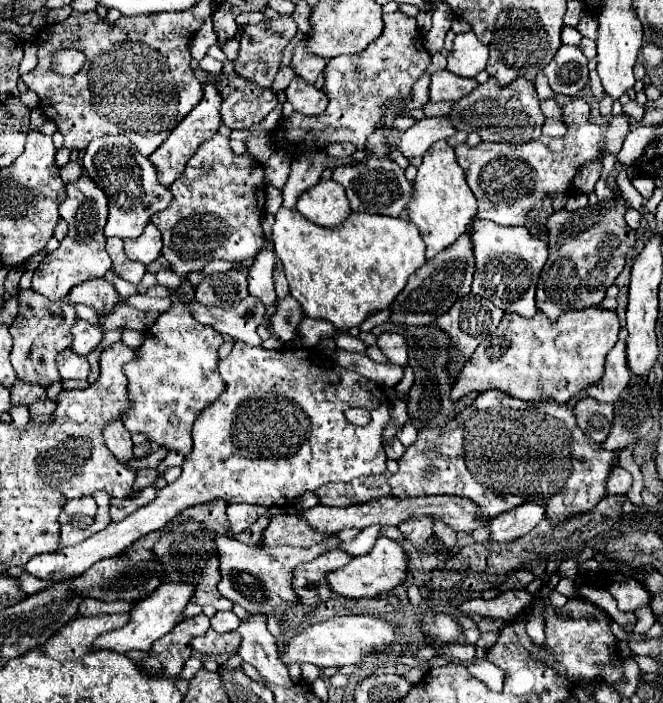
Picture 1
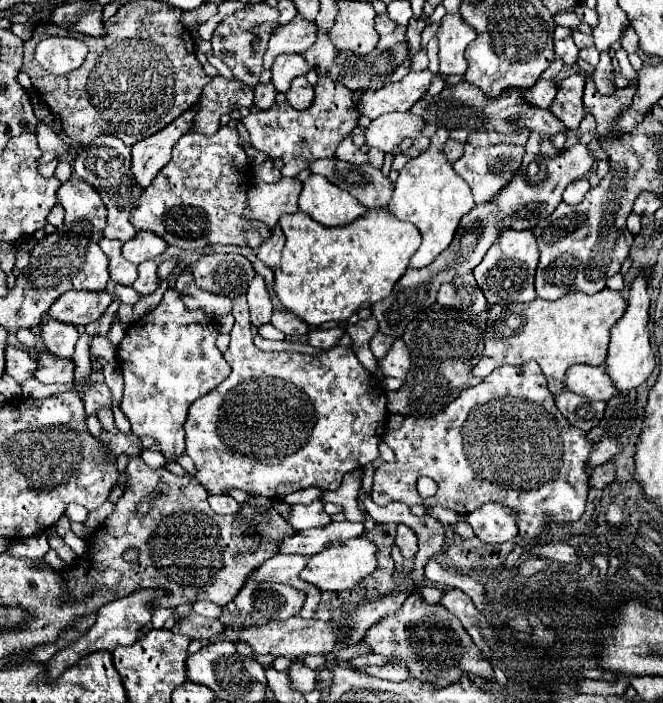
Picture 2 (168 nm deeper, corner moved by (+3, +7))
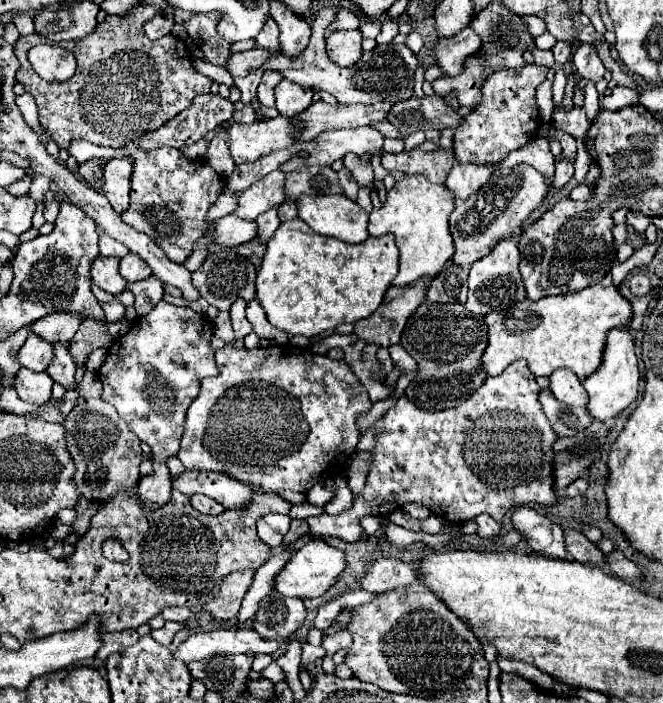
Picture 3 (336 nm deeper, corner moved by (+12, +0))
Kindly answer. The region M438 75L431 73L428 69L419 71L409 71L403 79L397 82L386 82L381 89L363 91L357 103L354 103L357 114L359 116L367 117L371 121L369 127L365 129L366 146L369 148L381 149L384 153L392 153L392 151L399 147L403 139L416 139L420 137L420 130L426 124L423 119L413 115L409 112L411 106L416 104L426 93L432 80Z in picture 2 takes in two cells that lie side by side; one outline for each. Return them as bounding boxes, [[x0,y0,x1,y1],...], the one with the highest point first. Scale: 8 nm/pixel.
[[354,69,438,120],[365,112,426,153]]

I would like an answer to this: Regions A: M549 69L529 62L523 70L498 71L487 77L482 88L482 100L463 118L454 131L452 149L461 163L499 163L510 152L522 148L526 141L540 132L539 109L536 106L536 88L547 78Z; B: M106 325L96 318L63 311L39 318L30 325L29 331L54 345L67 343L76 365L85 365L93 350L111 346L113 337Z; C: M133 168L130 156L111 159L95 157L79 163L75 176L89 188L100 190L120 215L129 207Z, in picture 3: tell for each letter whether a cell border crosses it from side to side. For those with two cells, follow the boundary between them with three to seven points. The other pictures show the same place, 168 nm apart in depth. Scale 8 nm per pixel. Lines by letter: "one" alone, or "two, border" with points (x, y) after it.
A: one
B: two, border (83, 317), (76, 331), (68, 344)
C: two, border (107, 159), (103, 165), (100, 189)

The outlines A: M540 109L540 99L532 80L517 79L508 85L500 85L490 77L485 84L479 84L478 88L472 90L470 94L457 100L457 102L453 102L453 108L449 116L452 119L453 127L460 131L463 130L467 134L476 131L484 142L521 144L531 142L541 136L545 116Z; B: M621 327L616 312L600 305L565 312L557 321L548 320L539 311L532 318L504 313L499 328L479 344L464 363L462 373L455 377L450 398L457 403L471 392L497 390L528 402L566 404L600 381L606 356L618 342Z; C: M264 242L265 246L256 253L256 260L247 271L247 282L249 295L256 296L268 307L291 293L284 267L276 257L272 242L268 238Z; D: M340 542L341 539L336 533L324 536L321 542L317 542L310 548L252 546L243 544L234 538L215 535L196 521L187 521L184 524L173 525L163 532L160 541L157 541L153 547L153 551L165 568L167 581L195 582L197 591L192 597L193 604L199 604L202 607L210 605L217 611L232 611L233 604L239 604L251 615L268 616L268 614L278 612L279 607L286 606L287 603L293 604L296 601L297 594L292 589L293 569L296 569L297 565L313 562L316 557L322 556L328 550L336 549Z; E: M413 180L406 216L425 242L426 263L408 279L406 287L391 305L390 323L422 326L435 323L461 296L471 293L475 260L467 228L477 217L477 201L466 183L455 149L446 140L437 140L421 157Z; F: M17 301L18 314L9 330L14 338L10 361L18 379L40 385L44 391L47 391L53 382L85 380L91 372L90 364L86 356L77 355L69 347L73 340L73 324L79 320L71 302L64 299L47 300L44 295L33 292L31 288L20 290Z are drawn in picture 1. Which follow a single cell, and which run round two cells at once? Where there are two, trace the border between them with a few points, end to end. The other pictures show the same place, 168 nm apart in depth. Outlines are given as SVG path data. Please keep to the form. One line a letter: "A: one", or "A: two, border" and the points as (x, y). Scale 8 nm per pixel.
A: one
B: one
C: two, border (277, 259), (272, 277), (277, 298)
D: two, border (214, 534), (212, 536), (217, 551), (218, 572), (220, 576), (216, 587), (233, 603)
E: two, border (466, 233), (463, 233), (453, 243), (426, 261)
F: two, border (69, 347), (66, 347), (55, 358), (56, 370), (61, 381)

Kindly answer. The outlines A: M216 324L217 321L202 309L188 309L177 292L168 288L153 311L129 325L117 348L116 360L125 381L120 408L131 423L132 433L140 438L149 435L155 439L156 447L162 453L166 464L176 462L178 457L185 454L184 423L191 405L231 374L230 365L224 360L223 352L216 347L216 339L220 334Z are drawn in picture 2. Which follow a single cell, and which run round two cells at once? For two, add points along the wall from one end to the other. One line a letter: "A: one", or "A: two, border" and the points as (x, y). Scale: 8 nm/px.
A: one

